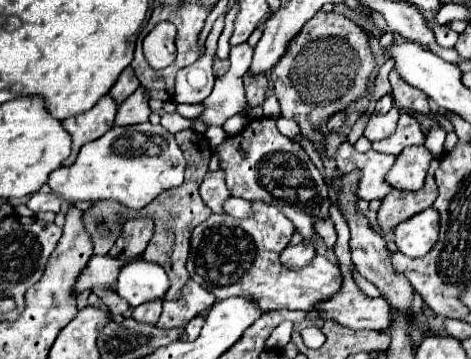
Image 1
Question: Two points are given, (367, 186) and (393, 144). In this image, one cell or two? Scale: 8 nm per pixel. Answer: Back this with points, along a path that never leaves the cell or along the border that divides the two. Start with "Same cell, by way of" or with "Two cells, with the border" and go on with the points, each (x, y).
Two cells, with the border (371, 148), (375, 149), (376, 151), (379, 151), (380, 153), (387, 153), (388, 155), (396, 156)

